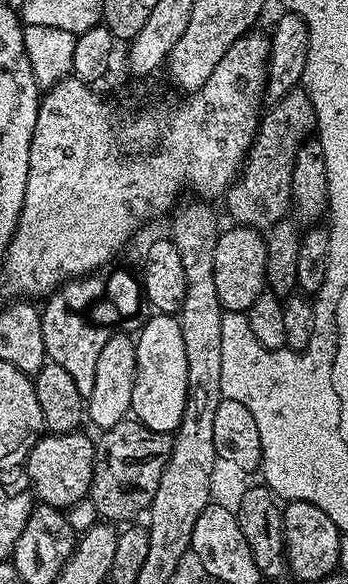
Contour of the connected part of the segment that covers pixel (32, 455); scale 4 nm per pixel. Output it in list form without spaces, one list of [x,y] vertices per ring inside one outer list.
[[[85,431],[75,433],[54,433],[42,436],[41,440],[29,453],[24,472],[29,472],[29,481],[36,500],[43,505],[50,505],[65,511],[70,506],[88,498],[89,488],[93,482],[93,455],[95,441]]]

